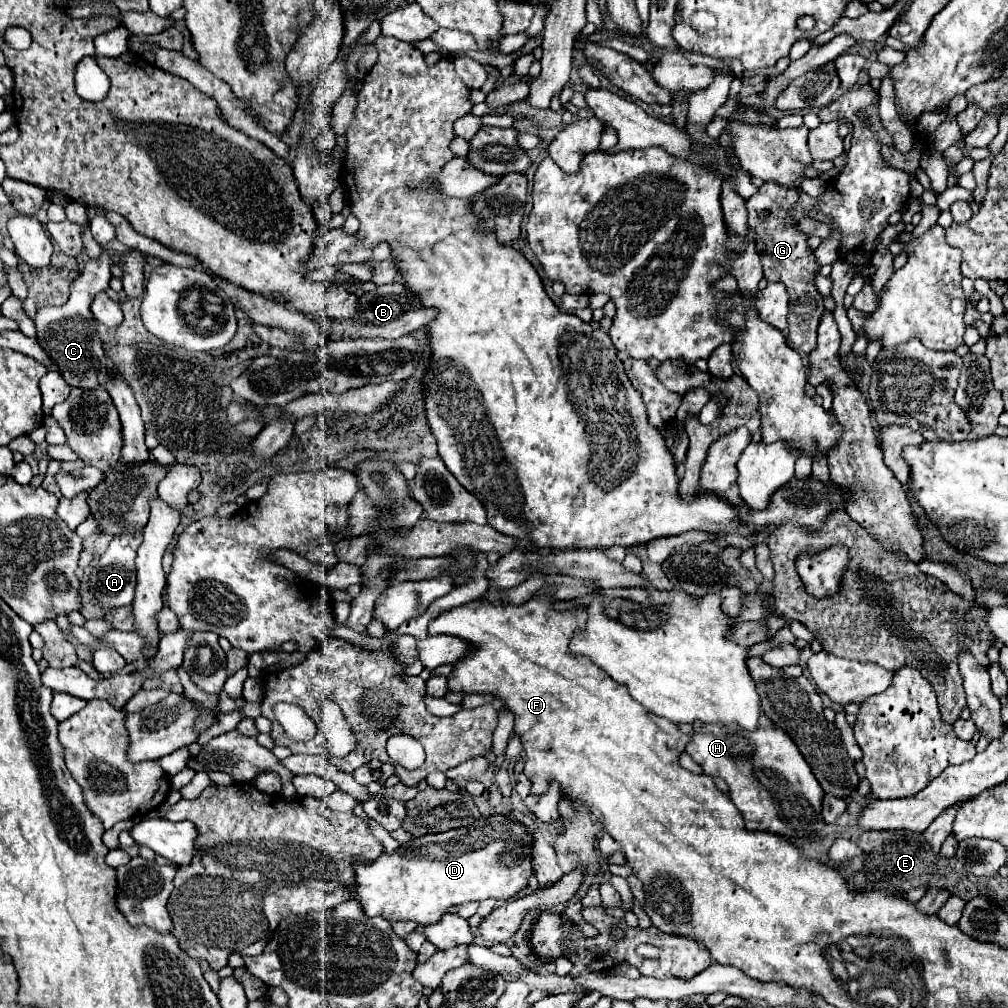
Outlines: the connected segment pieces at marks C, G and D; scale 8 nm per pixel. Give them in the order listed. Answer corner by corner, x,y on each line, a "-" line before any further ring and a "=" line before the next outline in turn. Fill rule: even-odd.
103,251
99,259
95,261
87,261
85,269
81,271
81,275
71,283
71,295
69,301
61,307
43,307
37,311
35,315
35,329
37,335
35,339
39,341
39,345
47,351
47,355
51,357
53,365
57,367
57,371
63,375
63,379
71,385
71,387
79,387
79,389
99,389
101,387
101,379
103,379
103,341
99,339
97,331
95,331
95,319
91,315
91,303
95,299
97,293
107,291
109,289
109,279
111,279
111,265
113,265
113,253
=
767,181
749,201
749,225
757,233
757,253
761,255
763,275
767,281
783,281
789,291
789,331
787,331
787,343
799,351
799,353
811,353
817,345
817,325
825,311
823,297
817,293
813,277
819,273
819,267
815,263
813,251
807,247
807,237
799,233
799,229
793,229
791,225
785,225
789,221
789,211
793,203
799,197
797,187
785,187
775,181
=
497,813
487,819
475,821
469,827
411,839
409,843
401,845
393,855
381,855
371,865
355,865
357,901
361,901
365,915
369,917
381,915
391,923
395,921
415,921
417,925
437,923
441,915
453,905
483,899
511,899
513,895
517,895
527,885
527,879
533,875
531,849
533,839
527,833
527,829

